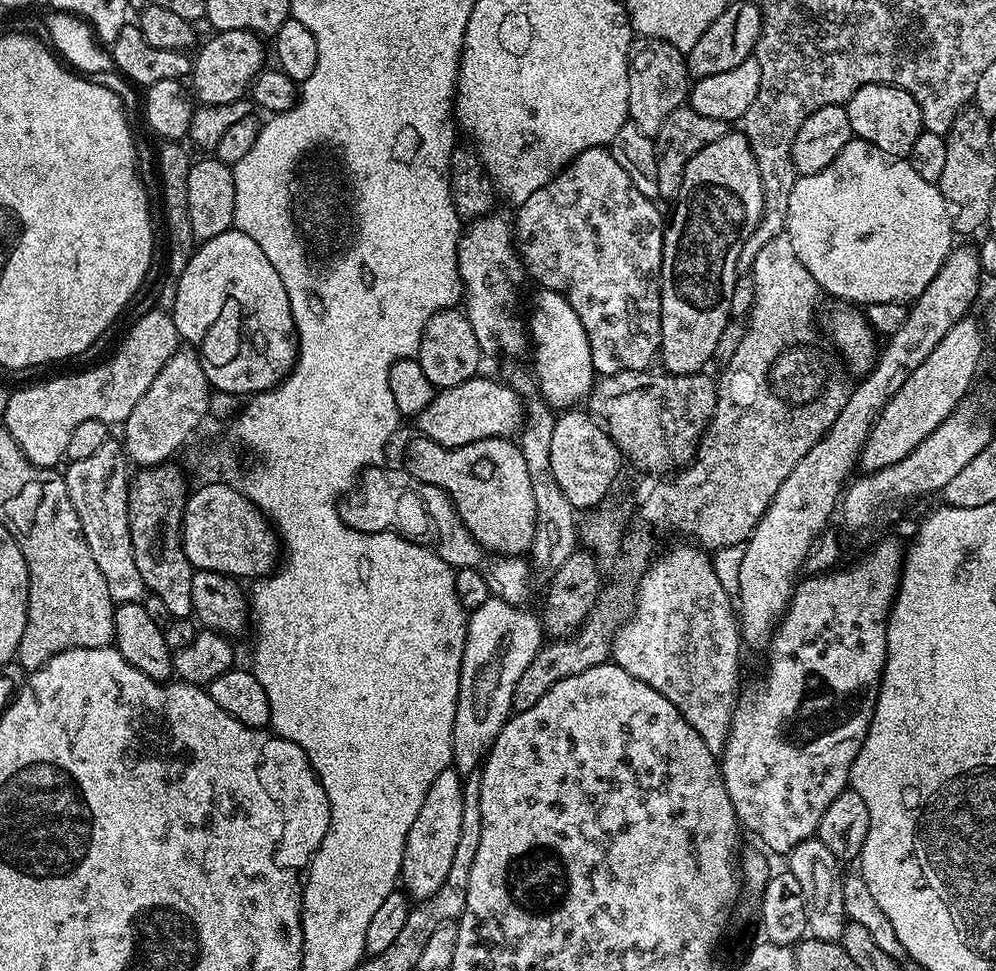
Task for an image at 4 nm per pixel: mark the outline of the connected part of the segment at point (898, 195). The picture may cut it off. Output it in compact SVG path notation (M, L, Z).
M859 138L852 139L838 154L838 158L834 158L834 162L830 162L830 166L818 170L818 174L800 176L797 179L794 190L790 190L786 235L790 238L790 242L794 242L794 254L798 254L802 266L806 266L806 270L810 270L810 274L818 282L820 289L827 295L829 292L830 295L836 296L832 298L837 301L851 302L856 306L867 306L878 302L911 302L915 300L922 294L922 290L926 290L926 286L930 286L930 282L934 282L938 270L944 265L954 247L952 212L948 207L948 201L940 193L939 187L926 182L926 178L921 178L915 172L914 166L908 164L907 159L886 154L882 150L878 150L878 146Z

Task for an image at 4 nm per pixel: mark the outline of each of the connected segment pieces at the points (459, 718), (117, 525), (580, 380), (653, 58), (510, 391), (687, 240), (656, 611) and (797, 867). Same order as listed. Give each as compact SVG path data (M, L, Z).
M489 595L482 606L471 609L462 650L458 706L454 710L452 735L452 764L461 774L475 772L481 767L497 734L513 715L514 688L522 674L526 674L526 666L534 662L538 650L545 643L541 617L528 610L493 595Z
M109 438L106 442L102 442L102 447L94 454L90 454L90 458L78 458L71 461L67 465L68 469L63 469L62 475L66 482L66 490L70 494L70 502L74 506L74 510L78 514L78 522L82 522L82 534L86 538L86 546L90 546L90 554L94 554L94 562L98 562L98 570L102 570L102 578L106 578L106 590L110 590L110 598L116 604L138 604L144 600L146 589L142 582L142 574L138 574L138 562L134 562L134 546L132 545L132 535L130 534L130 518L128 517L128 485L130 483L130 461L124 451L124 445L119 439Z
M540 288L537 293L532 320L530 316L530 344L534 352L536 348L534 380L539 395L553 409L568 410L587 397L594 383L588 335L578 314L574 314L574 306L562 294L549 288Z
M649 36L633 39L628 47L628 77L630 78L630 102L628 103L628 118L631 123L649 134L659 132L662 122L674 114L674 110L685 107L690 96L690 77L685 53L680 52L670 42L655 40Z
M477 374L458 386L439 389L433 395L430 406L415 417L414 424L420 427L419 435L433 439L444 447L456 448L478 442L479 439L515 437L525 420L525 401L511 386Z
M729 130L722 138L718 138L718 142L710 142L710 146L698 150L698 154L690 158L684 168L684 175L680 177L680 188L676 191L672 206L672 220L670 216L664 230L660 271L662 318L658 360L659 363L664 363L662 368L665 373L691 376L699 373L703 369L700 367L715 354L716 347L728 328L728 320L730 321L732 316L730 298L734 294L738 279L738 254L742 250L750 225L759 221L764 210L764 191L762 178L758 174L758 162L743 131Z
M687 543L688 544L676 544L673 548L666 549L656 561L653 559L651 563L649 563L648 569L646 569L644 575L641 576L636 589L636 604L632 609L632 616L623 621L620 628L616 630L616 637L612 639L611 659L618 666L622 666L622 670L634 674L634 678L646 682L646 686L658 690L658 694L662 694L662 698L669 700L682 714L682 718L686 718L686 722L690 722L690 726L694 726L694 730L698 730L702 742L706 742L706 746L712 752L719 754L724 750L724 743L728 737L728 727L732 721L732 710L736 707L738 699L738 687L736 688L736 686L740 680L740 652L742 653L742 641L738 627L738 616L734 611L733 597L732 600L728 597L728 592L724 589L724 584L720 581L719 574L712 569L712 564L708 561L709 553L695 543Z
M813 838L794 846L794 850L786 857L786 863L787 871L792 872L802 886L802 902L806 902L807 935L814 940L839 941L844 932L846 917L842 898L844 882L836 856L830 854L826 846L822 846L819 838Z

